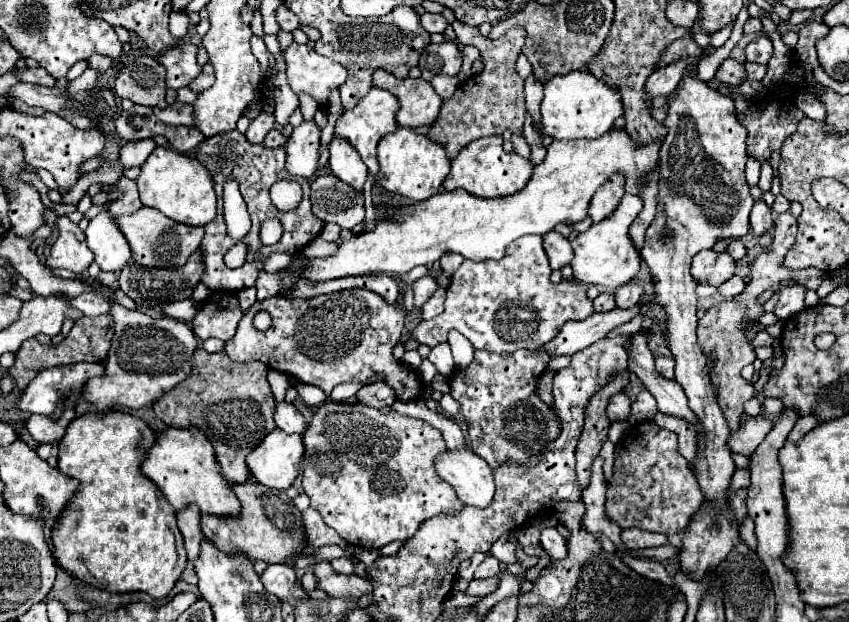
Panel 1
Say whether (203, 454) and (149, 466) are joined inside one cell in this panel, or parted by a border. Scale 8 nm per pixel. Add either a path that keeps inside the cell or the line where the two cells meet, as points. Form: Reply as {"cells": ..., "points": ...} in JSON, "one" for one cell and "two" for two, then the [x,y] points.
{"cells":"one","points":[[176,459]]}

